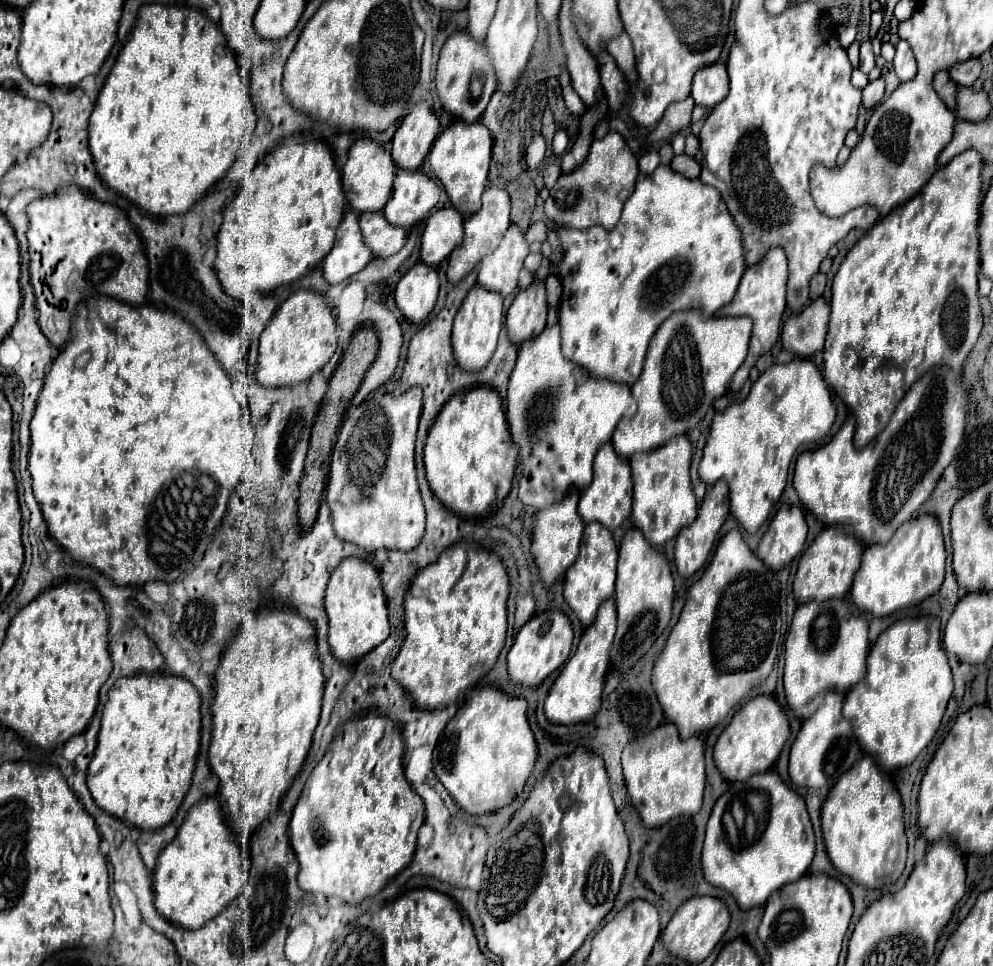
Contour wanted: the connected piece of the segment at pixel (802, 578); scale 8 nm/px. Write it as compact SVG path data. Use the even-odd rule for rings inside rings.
M826 527L814 543L804 551L798 571L792 583L794 597L798 603L806 601L826 601L832 597L844 597L852 585L852 577L856 569L860 567L860 557L862 557L864 545L856 537L848 537L842 533L840 527Z

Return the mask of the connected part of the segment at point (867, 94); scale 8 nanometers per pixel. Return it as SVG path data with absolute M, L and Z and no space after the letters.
M880 77L880 79L876 79L876 81L870 81L870 83L864 87L862 103L864 103L868 109L872 109L872 107L876 107L876 105L880 103L882 95L884 95L884 79Z

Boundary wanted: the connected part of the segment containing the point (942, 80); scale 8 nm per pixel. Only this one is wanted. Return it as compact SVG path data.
M948 71L936 73L936 77L934 77L934 89L942 97L942 101L946 101L946 105L950 109L956 109L956 91L958 91L958 85L954 85L954 81L950 79Z

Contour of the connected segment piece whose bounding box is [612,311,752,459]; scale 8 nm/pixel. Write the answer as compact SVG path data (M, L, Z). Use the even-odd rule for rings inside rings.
M678 311L668 317L652 337L640 379L632 385L638 411L632 421L620 421L612 445L620 457L658 449L670 437L694 429L712 401L726 393L728 381L748 353L752 321L746 317L704 319L700 311Z

